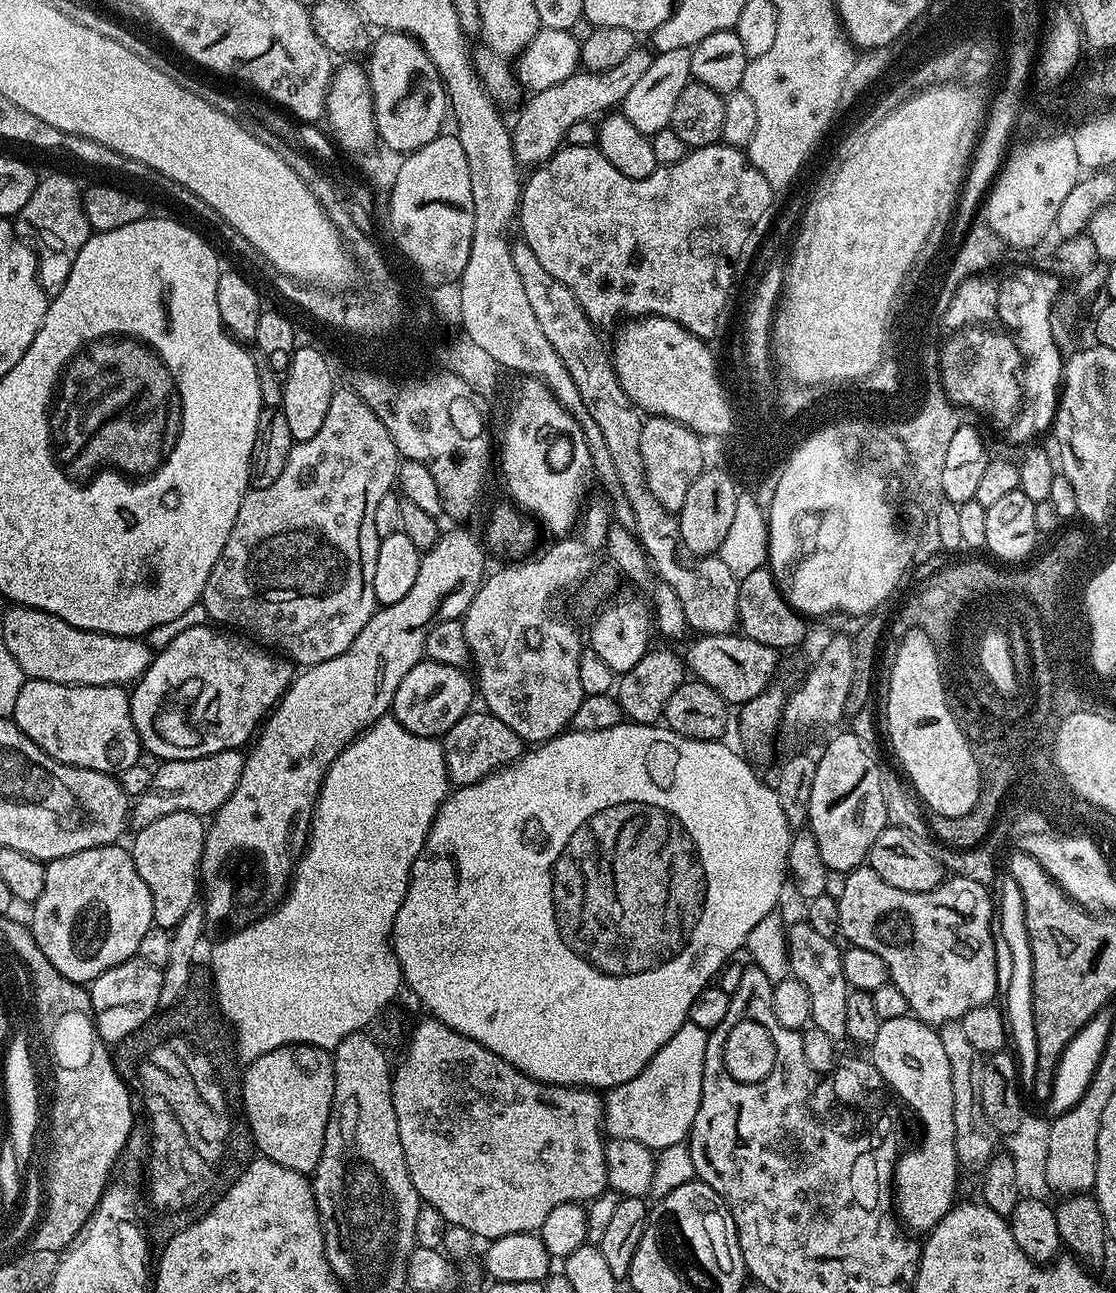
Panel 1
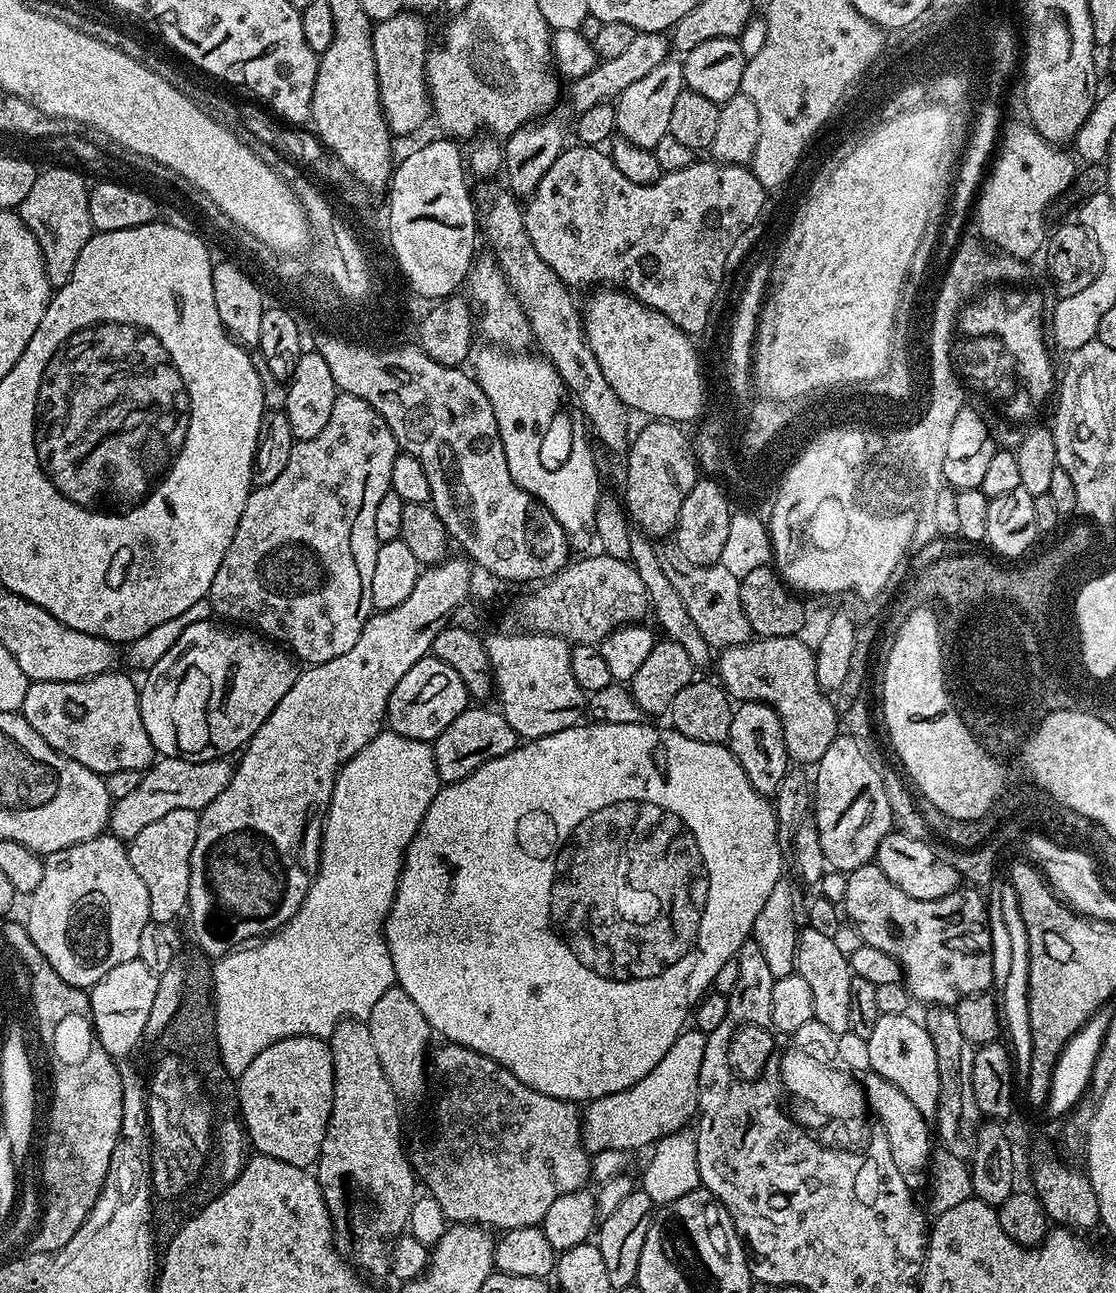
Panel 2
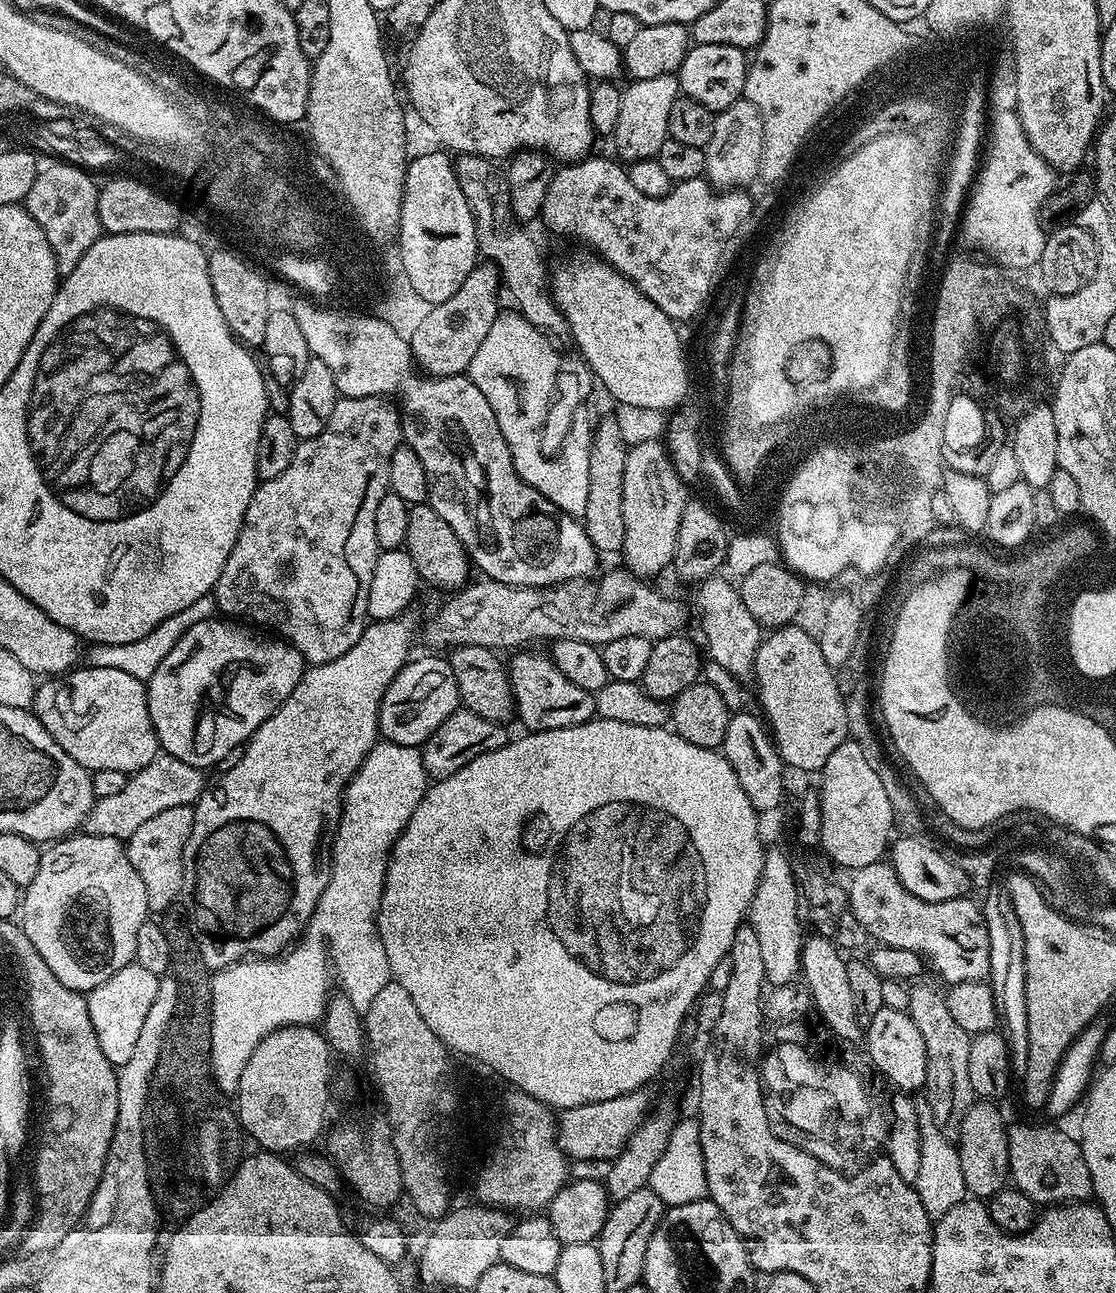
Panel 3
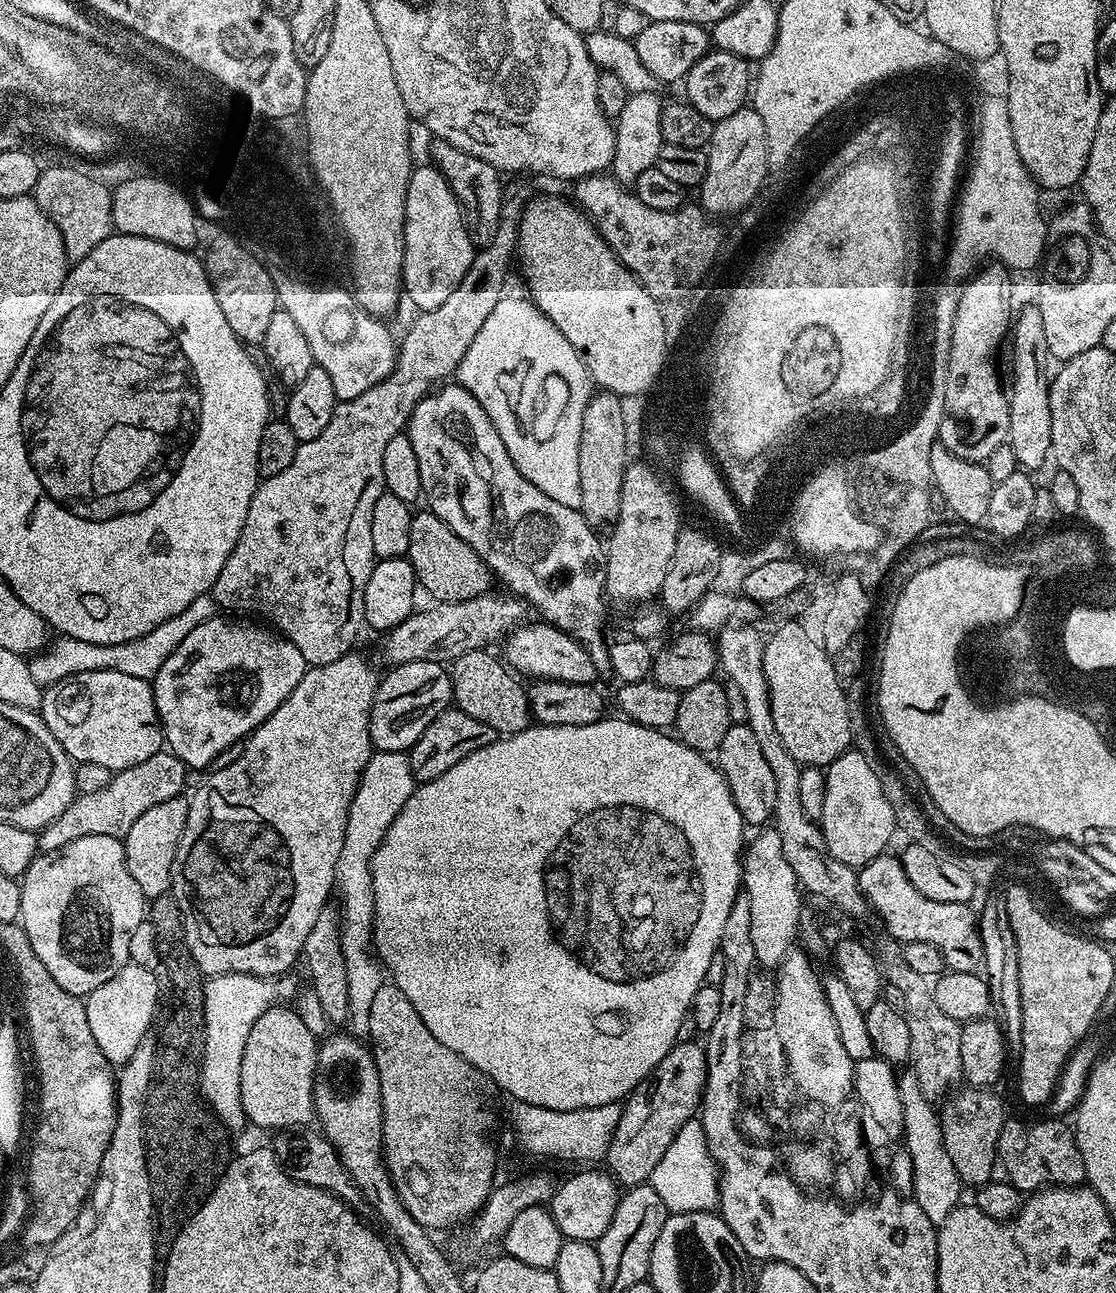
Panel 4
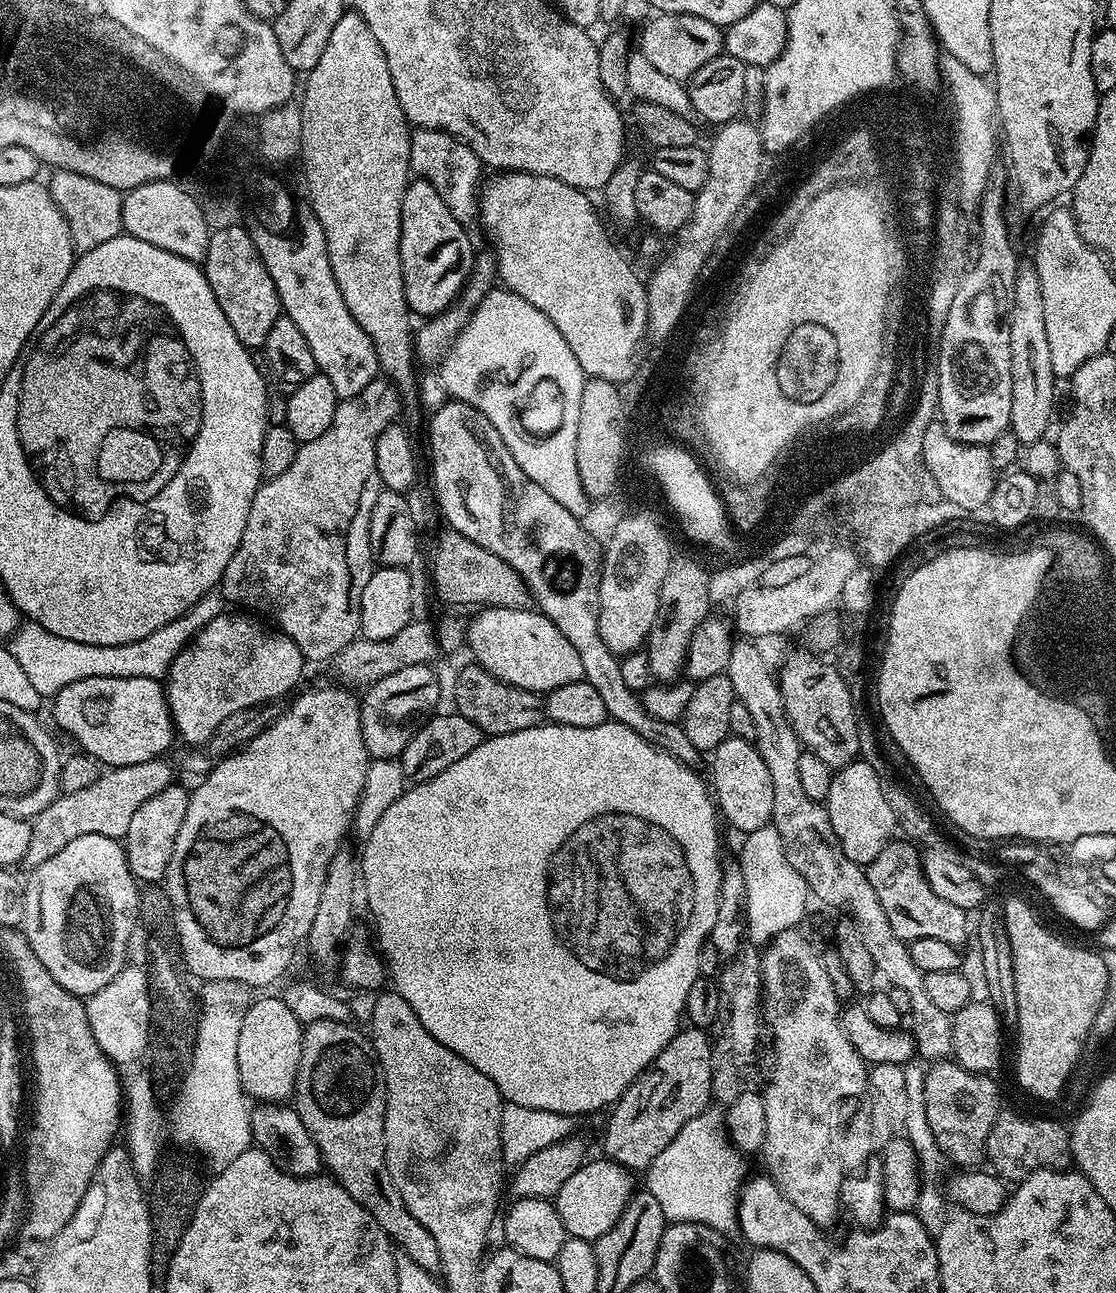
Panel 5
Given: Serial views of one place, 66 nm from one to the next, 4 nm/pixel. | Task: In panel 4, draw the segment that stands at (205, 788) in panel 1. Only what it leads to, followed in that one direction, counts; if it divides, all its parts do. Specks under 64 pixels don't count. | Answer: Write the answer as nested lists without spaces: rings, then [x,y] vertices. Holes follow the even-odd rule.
[[[161,750],[154,758],[138,762],[126,770],[115,773],[108,786],[92,794],[79,793],[72,804],[50,822],[38,836],[38,848],[41,853],[55,854],[62,846],[87,836],[114,836],[122,838],[130,834],[130,826],[138,822],[138,817],[150,806],[158,802],[167,802],[169,798],[181,795],[185,791],[184,783],[190,775],[183,761],[169,750]]]

